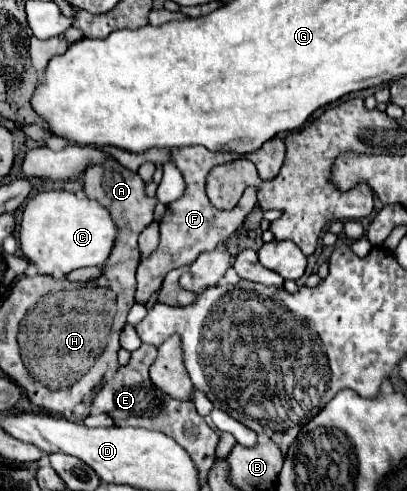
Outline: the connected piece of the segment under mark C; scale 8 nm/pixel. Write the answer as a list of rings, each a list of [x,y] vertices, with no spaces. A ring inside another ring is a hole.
[[[48,191],[48,193],[38,193],[34,199],[26,203],[18,237],[20,237],[20,247],[22,247],[24,257],[32,261],[40,273],[68,275],[70,271],[80,269],[80,267],[94,267],[94,265],[102,267],[114,249],[118,231],[116,231],[112,215],[98,201],[88,199],[88,197],[80,199],[70,191]]]

